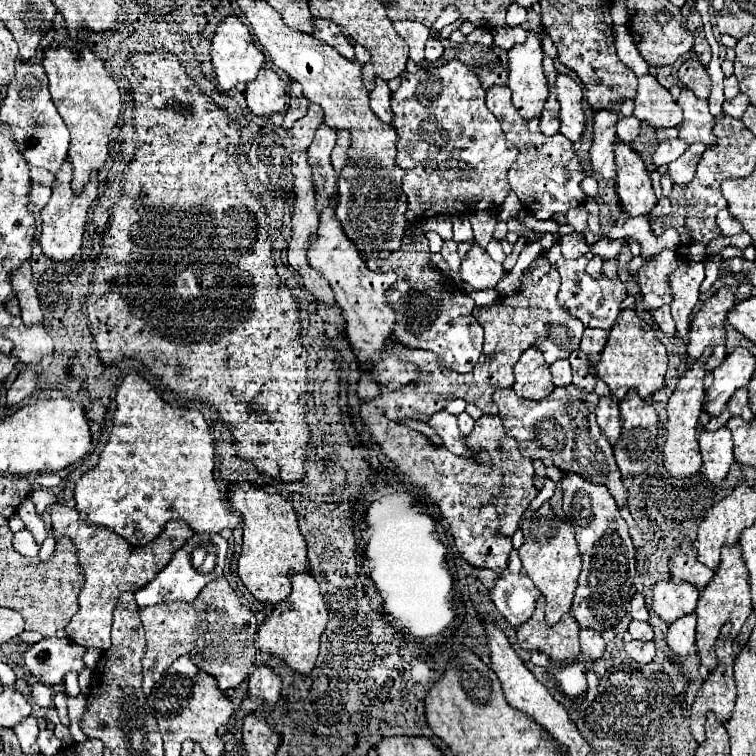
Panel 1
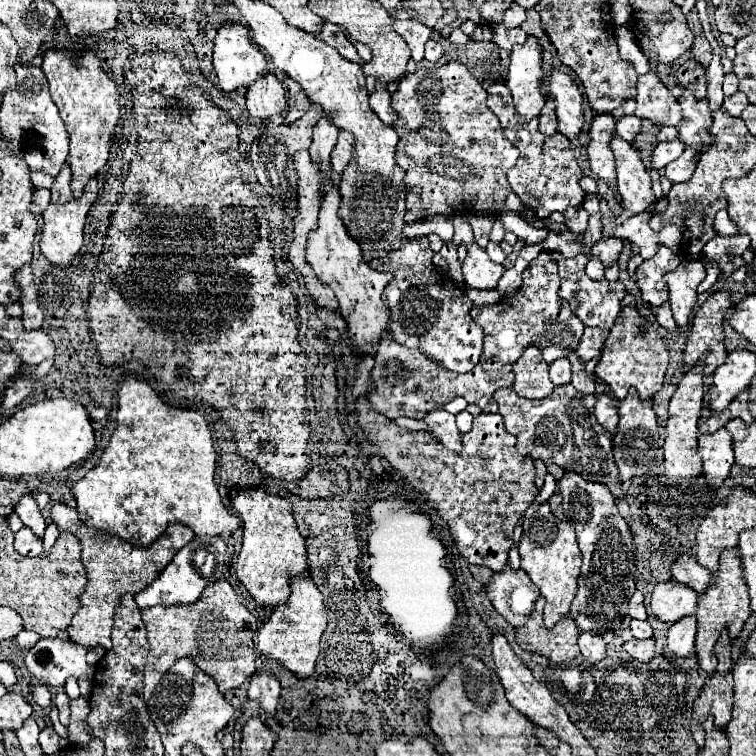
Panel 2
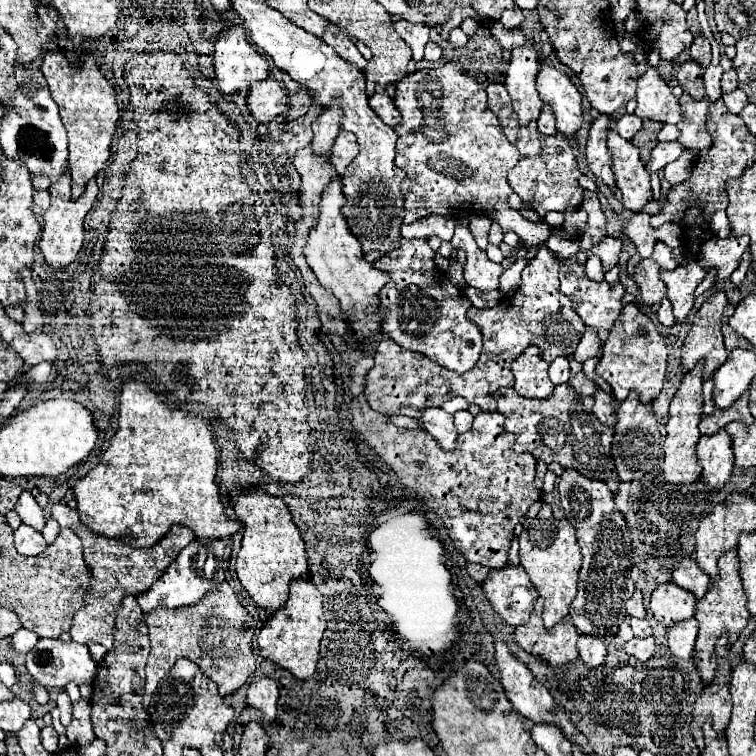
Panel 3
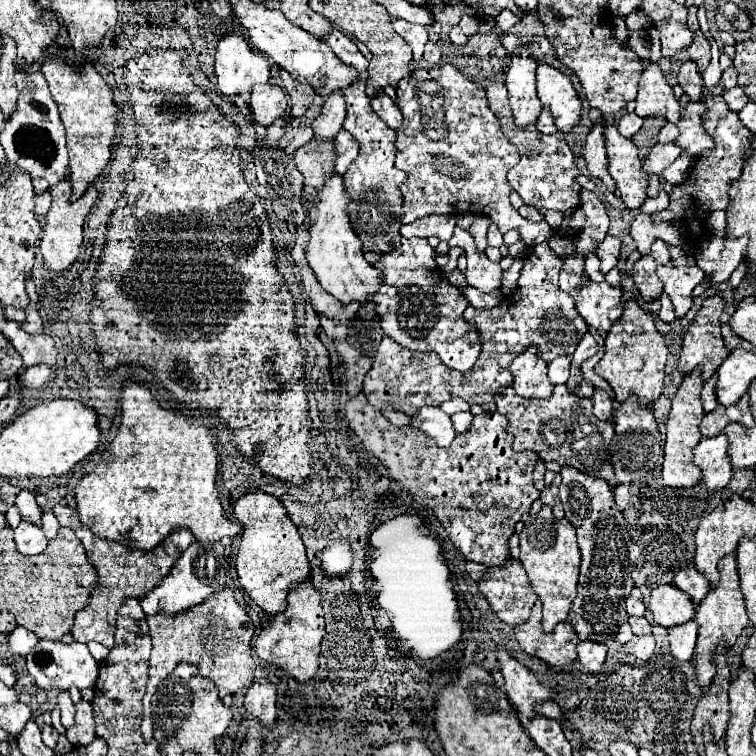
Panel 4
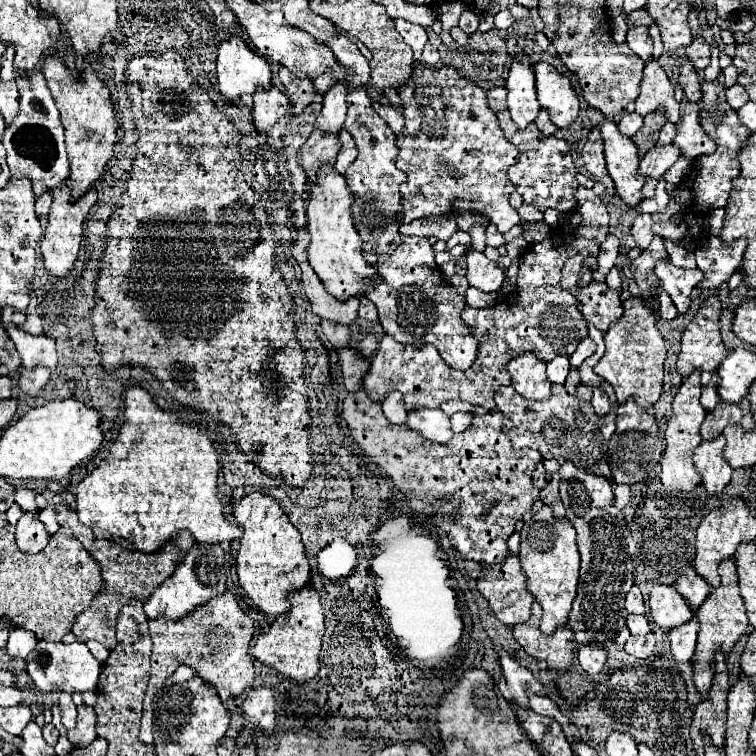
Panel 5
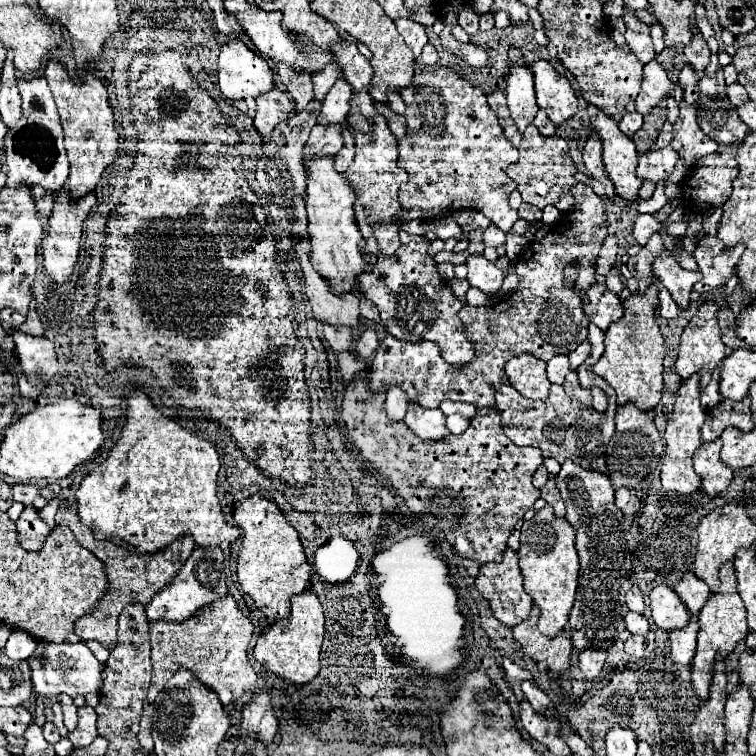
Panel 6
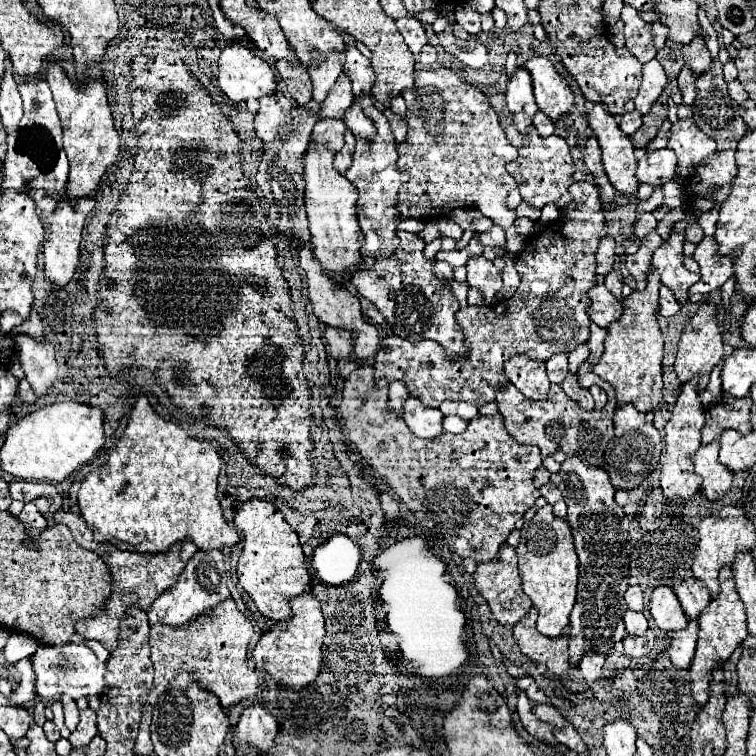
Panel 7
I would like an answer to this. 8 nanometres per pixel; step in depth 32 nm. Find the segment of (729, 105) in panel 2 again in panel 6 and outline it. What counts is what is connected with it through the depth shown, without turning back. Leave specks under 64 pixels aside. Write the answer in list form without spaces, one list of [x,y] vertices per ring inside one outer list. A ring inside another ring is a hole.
[[[740,82],[730,84],[730,86],[726,88],[726,94],[728,94],[728,98],[730,98],[730,102],[732,102],[734,106],[740,106],[742,102],[746,102],[746,100],[748,100],[748,94],[746,94],[746,90],[742,88],[742,84],[740,84]]]

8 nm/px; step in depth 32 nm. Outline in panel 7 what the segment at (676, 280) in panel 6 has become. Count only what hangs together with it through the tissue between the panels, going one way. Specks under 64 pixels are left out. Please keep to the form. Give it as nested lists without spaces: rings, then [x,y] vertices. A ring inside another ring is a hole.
[[[672,230],[668,240],[664,240],[660,248],[656,248],[652,256],[652,266],[660,272],[662,284],[666,284],[674,292],[676,300],[684,304],[688,300],[688,288],[700,280],[700,274],[694,274],[684,266],[682,246],[684,232]]]

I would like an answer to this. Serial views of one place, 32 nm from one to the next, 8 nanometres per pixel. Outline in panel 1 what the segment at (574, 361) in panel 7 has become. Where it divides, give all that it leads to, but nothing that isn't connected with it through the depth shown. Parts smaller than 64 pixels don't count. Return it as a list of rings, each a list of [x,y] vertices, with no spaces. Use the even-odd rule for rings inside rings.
[[[586,328],[584,336],[582,336],[582,342],[580,342],[580,352],[584,356],[588,356],[590,362],[596,364],[600,360],[600,352],[606,344],[606,338],[608,338],[608,332],[596,330],[596,328]]]

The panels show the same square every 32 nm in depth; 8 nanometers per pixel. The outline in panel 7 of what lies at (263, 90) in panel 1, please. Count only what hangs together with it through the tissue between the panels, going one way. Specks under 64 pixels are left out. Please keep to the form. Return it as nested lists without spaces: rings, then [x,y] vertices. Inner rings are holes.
[[[282,92],[260,98],[260,110],[254,120],[256,136],[264,143],[277,139],[280,136],[280,128],[292,124],[294,106],[294,100]]]

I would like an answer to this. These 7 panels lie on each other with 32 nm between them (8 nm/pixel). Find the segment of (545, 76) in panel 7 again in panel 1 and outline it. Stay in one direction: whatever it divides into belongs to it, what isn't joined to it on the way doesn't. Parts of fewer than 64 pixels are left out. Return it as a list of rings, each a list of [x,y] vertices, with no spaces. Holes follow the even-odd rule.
[[[558,74],[554,90],[560,104],[560,134],[576,142],[584,130],[584,112],[582,112],[582,90],[566,74]]]

